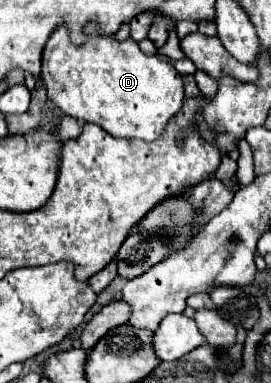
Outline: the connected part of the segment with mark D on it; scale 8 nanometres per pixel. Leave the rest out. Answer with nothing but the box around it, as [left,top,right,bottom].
[40,21,184,141]

